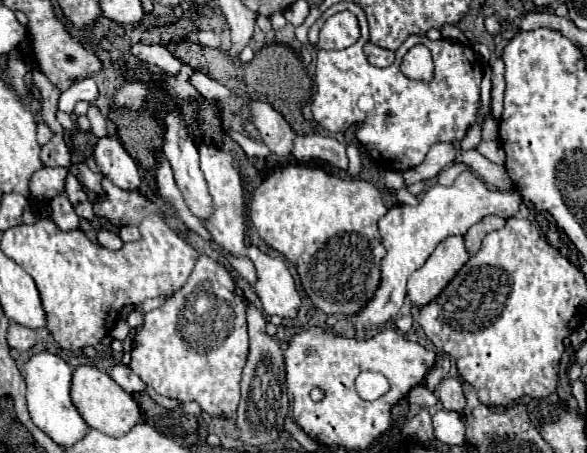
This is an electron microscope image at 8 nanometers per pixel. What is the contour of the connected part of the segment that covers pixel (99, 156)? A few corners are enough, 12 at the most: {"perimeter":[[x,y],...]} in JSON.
{"perimeter":[[100,137],[92,155],[100,173],[126,191],[142,177],[116,137]]}

